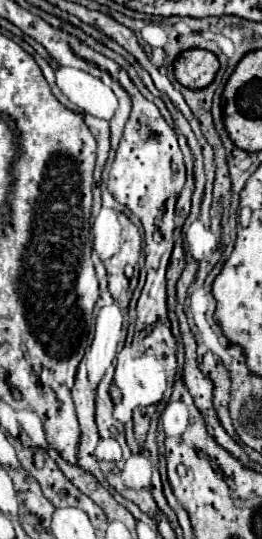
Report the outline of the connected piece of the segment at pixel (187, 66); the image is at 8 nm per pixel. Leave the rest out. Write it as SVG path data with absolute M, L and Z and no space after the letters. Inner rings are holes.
M186 49L174 61L174 75L188 89L208 87L218 73L218 59L206 49Z

